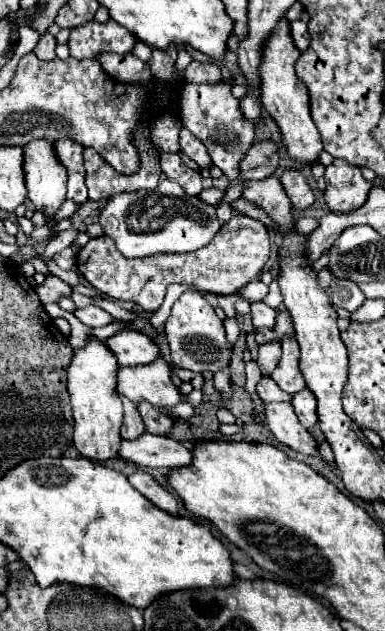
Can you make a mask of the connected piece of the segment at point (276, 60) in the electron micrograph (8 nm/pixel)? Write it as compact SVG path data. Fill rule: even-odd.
M281 20L281 24L277 24L269 42L265 44L265 52L263 52L265 58L263 58L261 68L259 68L261 70L261 96L263 96L265 110L279 126L287 154L297 162L315 164L315 162L319 162L319 154L323 152L323 144L321 144L319 130L315 128L315 124L311 120L307 88L303 86L303 82L295 74L295 62L297 62L299 54L301 52L295 48L291 34L289 34L289 20Z

